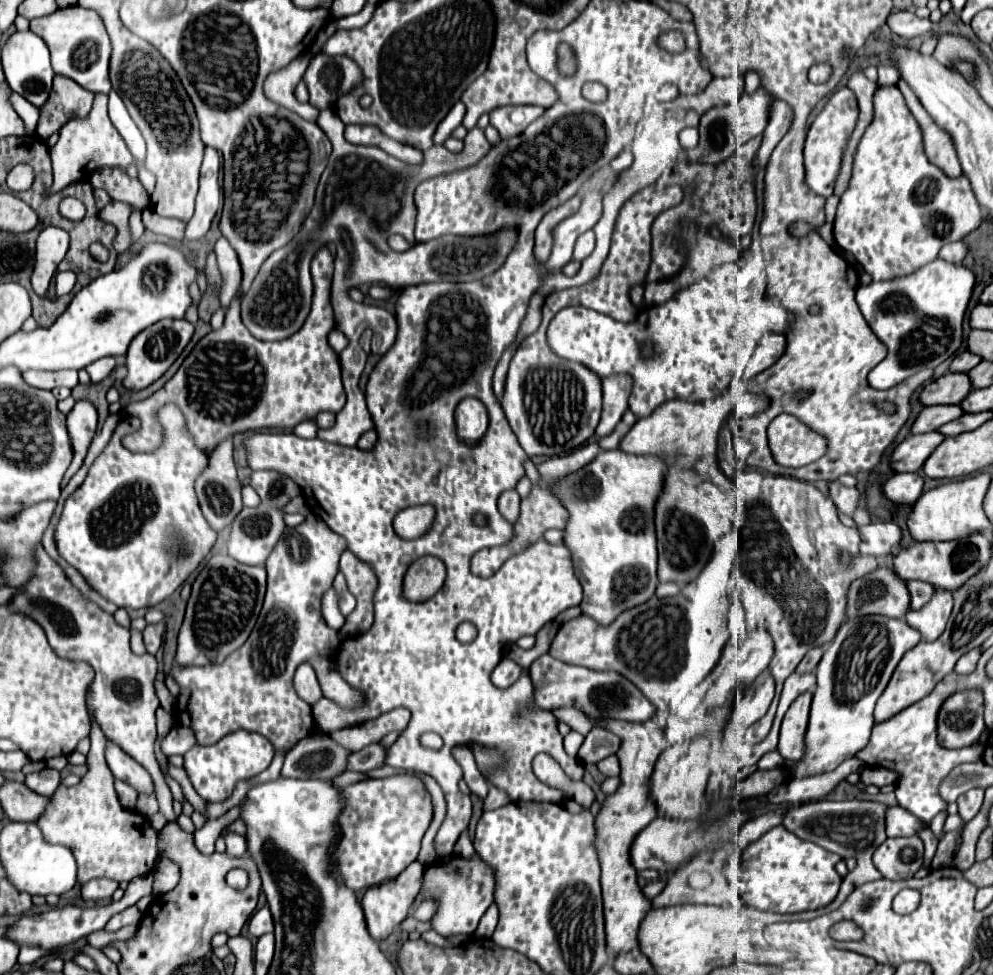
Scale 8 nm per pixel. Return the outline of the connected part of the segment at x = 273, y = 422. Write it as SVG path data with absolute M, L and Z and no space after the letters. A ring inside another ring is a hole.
M327 246L319 248L317 256L311 260L311 276L313 276L313 306L299 332L295 332L287 340L261 342L253 338L251 332L241 322L239 300L233 300L225 314L225 324L219 330L211 330L197 342L197 346L185 358L177 374L147 400L133 402L127 406L129 414L141 420L141 430L127 436L123 440L123 446L127 446L133 452L157 450L163 442L163 428L157 420L157 412L161 406L169 402L181 408L181 412L185 414L185 422L195 420L195 424L189 422L187 430L197 430L201 450L207 454L223 440L229 440L235 434L255 432L261 428L295 428L295 424L303 420L315 420L319 412L337 414L343 408L345 394L341 384L339 358L328 343L328 335L335 327L335 320L329 302L333 256ZM259 364L269 366L261 368ZM207 386L215 386L215 394L207 394Z

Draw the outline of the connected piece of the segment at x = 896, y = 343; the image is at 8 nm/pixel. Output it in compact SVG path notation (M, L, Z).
M933 260L911 276L859 286L857 304L875 336L887 346L885 360L869 372L869 384L887 390L915 372L933 370L947 360L961 344L961 324L973 284L975 276L969 268Z

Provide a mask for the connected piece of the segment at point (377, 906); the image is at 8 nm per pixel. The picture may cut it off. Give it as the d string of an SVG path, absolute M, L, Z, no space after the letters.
M411 862L397 878L389 880L389 882L383 882L375 888L369 888L361 900L361 908L365 912L365 922L367 922L367 930L369 934L375 938L375 940L383 940L387 938L395 926L399 926L407 914L409 914L409 908L413 904L413 900L417 898L417 892L421 888L421 876L423 876L423 864L421 862Z

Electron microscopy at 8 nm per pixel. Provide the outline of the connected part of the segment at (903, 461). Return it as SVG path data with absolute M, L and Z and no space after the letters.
M927 432L917 436L907 436L901 444L893 448L893 454L889 456L891 470L895 472L917 472L923 462L927 460L929 452L937 448L937 444L943 440L939 432Z

